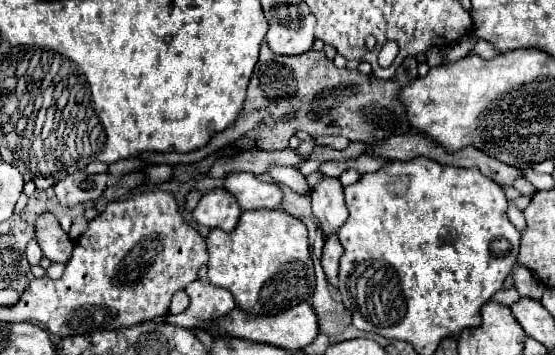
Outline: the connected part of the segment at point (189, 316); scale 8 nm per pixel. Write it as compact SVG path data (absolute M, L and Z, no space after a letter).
M195 280L189 284L187 294L191 298L191 304L181 314L167 314L165 320L183 326L183 328L199 328L203 324L209 324L211 320L225 316L235 308L233 294L225 288L211 286L209 280Z

